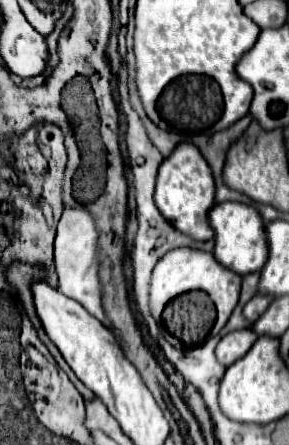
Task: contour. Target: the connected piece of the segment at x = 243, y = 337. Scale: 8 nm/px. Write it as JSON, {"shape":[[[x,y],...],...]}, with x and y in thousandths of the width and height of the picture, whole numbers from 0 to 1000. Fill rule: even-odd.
{"shape":[[[827,739],[813,748],[785,748],[779,757],[765,757],[751,789],[744,789],[758,816],[792,825],[820,807],[834,807],[869,784],[869,775],[889,766],[889,757],[896,753],[875,739]]]}

